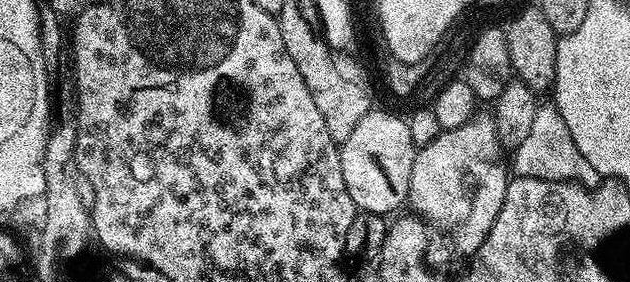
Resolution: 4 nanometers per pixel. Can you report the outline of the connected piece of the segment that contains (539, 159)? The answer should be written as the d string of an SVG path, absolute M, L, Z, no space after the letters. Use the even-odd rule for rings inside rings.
M538 104L535 111L535 120L531 123L531 131L519 143L519 147L512 150L511 169L518 177L530 177L531 179L543 179L544 181L571 181L574 185L582 185L584 189L595 189L602 184L603 178L587 159L583 159L583 154L579 152L579 147L575 147L575 139L571 139L571 131L567 131L567 123L563 123L563 115L559 115L556 104Z

